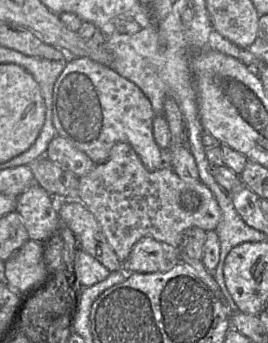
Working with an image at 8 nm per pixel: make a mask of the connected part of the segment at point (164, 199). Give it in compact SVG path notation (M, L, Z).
M116 143L108 159L79 178L78 199L94 215L102 231L121 263L126 261L133 246L143 237L152 237L173 251L182 249L186 232L198 227L208 232L216 229L221 211L212 192L199 179L195 182L182 180L173 170L164 165L156 171L148 171L130 144Z

